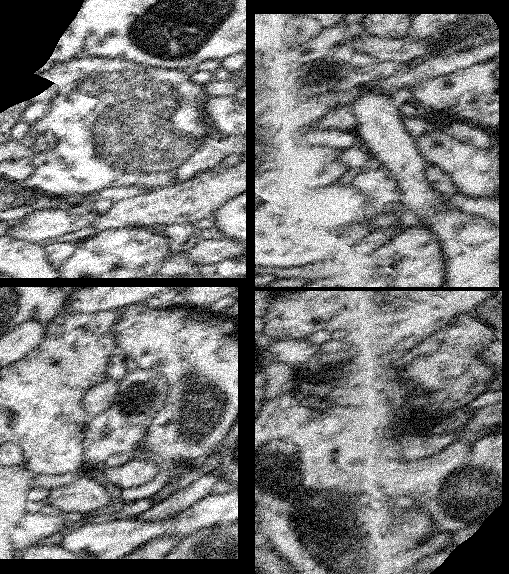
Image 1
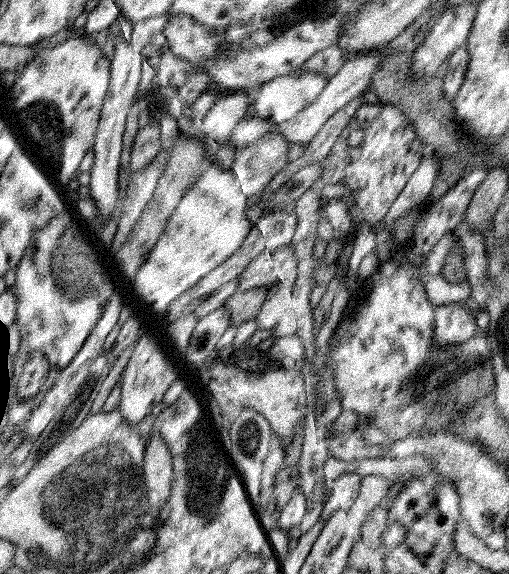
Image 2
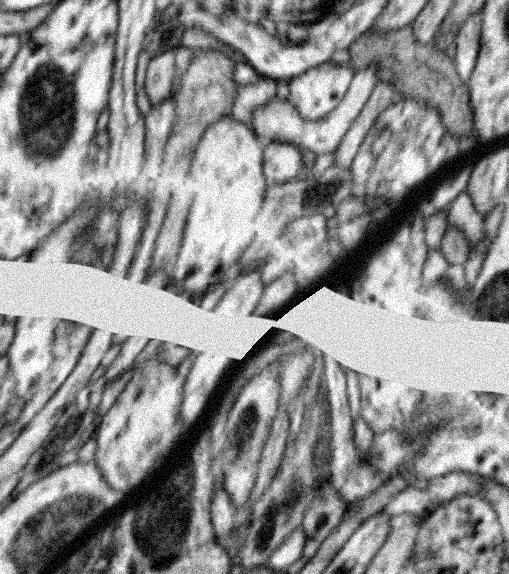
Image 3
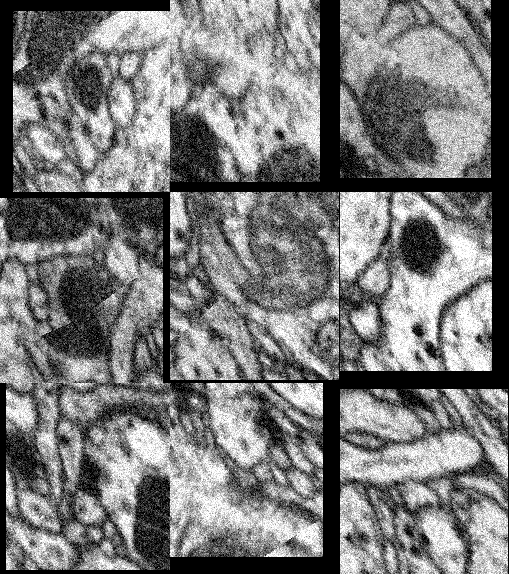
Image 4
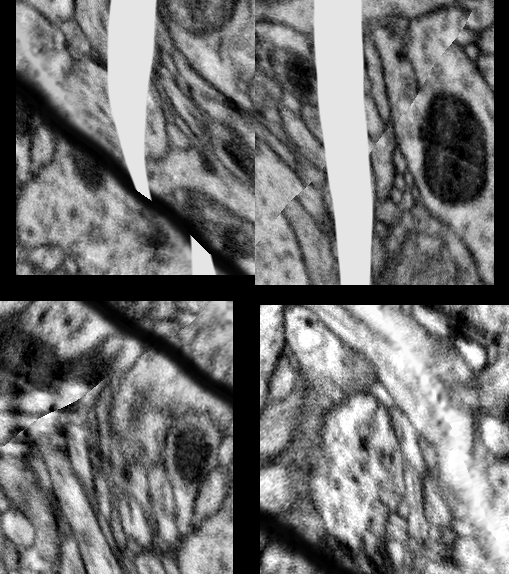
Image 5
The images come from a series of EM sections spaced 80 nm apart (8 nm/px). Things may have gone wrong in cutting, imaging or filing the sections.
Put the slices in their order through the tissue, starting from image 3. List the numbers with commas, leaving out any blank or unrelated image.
3, 2, 5, 1, 4

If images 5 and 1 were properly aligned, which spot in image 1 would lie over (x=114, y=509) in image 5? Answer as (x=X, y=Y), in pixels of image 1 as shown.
(x=150, y=490)

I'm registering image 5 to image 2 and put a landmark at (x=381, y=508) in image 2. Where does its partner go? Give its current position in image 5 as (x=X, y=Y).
(x=31, y=505)

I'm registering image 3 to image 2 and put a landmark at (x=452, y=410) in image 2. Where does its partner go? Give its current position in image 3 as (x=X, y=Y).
(x=459, y=447)

